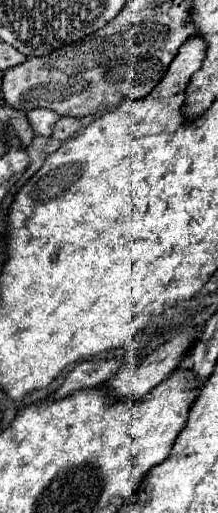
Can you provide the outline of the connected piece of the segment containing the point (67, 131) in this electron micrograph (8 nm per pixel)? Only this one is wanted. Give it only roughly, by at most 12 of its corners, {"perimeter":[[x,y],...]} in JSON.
{"perimeter":[[62,117],[52,137],[64,141],[80,129],[80,119]]}

